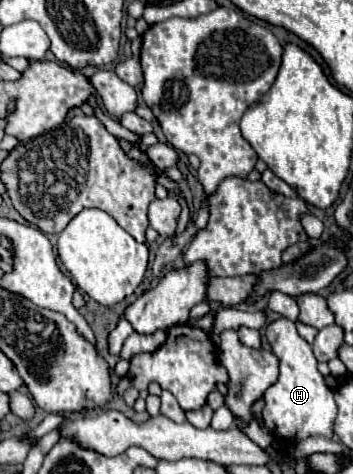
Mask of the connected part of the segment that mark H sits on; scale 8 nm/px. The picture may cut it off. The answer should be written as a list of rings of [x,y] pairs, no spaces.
[[[281,318],[267,326],[267,338],[273,354],[281,360],[279,380],[265,392],[263,424],[287,442],[301,442],[309,436],[333,436],[333,420],[337,416],[337,404],[333,392],[325,386],[321,372],[317,370],[317,360],[313,356],[311,344],[307,344],[295,328],[295,322]]]

